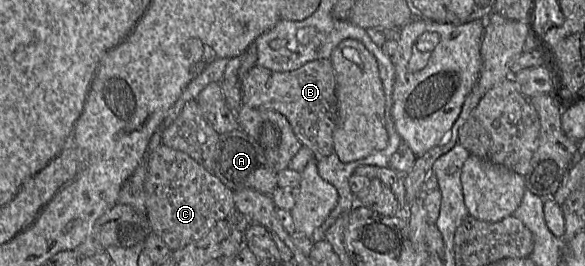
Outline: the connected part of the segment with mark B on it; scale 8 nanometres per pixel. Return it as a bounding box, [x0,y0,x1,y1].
[241,59,337,159]

